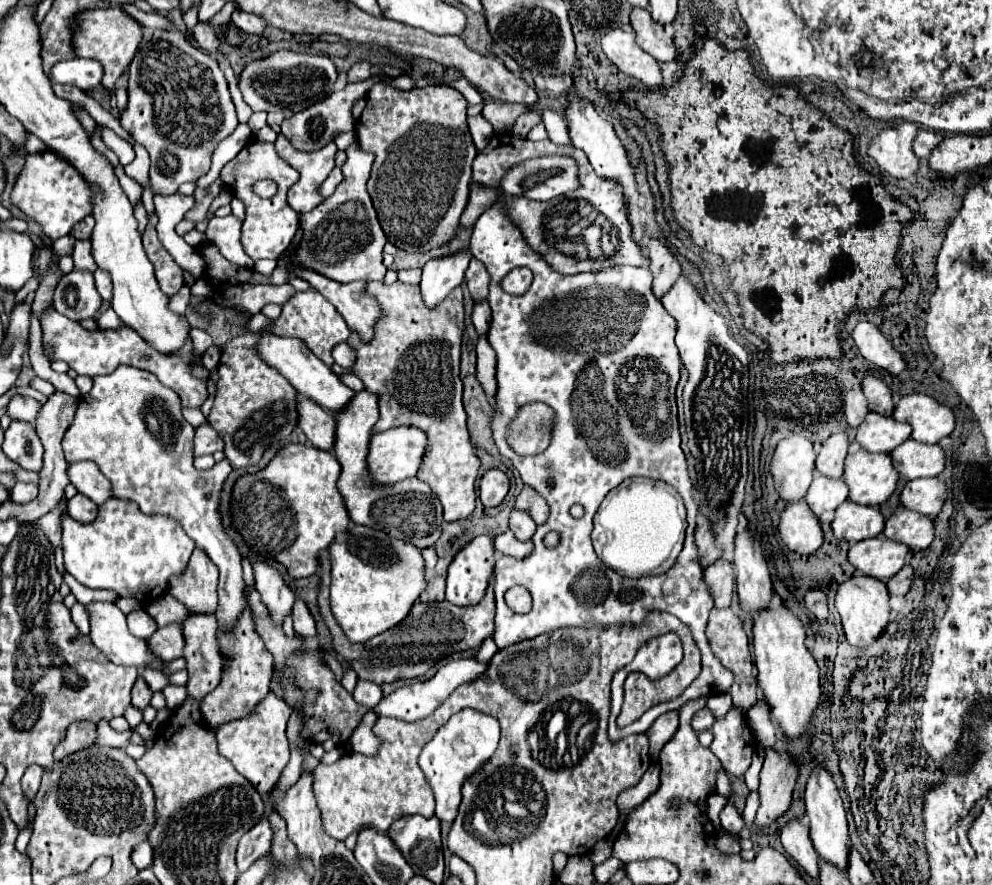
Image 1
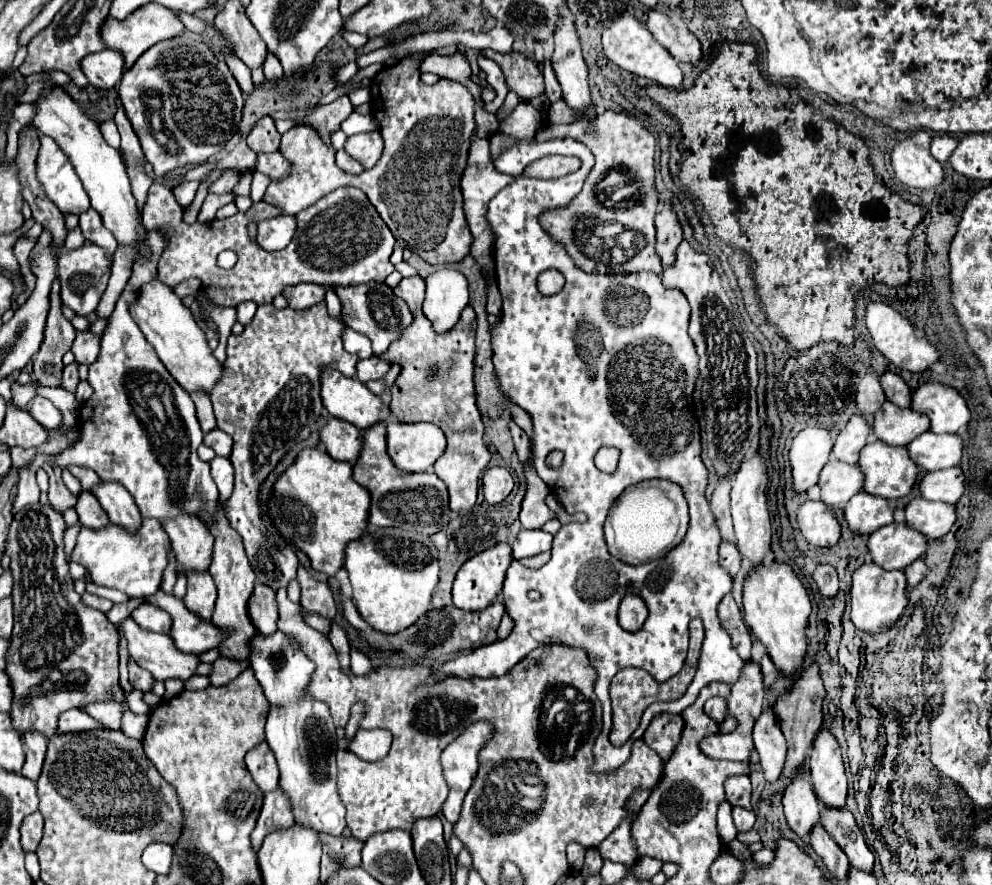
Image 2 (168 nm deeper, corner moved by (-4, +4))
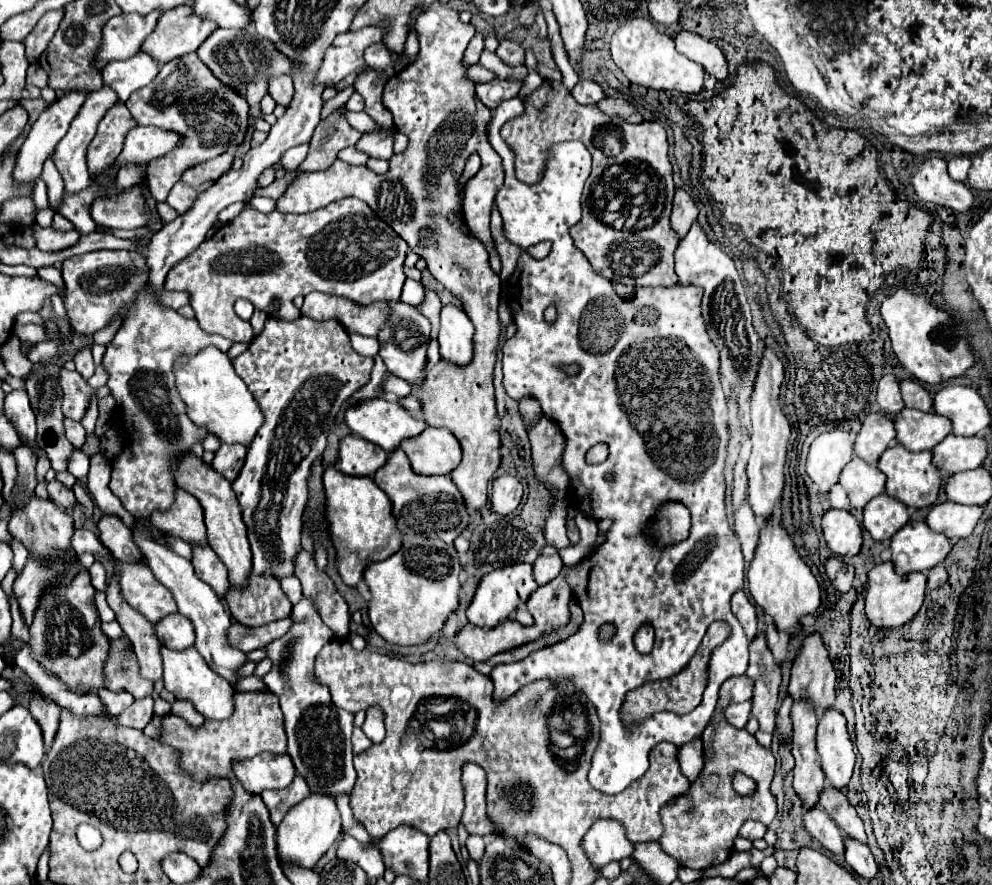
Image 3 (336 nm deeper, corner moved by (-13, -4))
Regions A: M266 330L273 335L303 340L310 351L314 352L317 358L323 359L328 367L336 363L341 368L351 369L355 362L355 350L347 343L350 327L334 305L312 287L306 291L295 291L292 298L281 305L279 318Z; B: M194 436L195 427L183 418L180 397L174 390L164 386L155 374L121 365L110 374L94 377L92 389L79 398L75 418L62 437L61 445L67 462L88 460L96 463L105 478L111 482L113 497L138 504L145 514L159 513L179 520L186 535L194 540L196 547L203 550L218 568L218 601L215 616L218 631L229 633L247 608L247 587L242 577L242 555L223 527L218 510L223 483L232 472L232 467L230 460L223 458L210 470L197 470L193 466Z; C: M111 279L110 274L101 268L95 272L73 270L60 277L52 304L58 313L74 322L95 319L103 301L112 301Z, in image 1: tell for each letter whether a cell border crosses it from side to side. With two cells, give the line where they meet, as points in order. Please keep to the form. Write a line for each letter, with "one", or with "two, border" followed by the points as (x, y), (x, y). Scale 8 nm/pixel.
A: two, border (346, 343), (339, 342), (330, 351), (334, 362)
B: one
C: two, border (93, 272), (93, 282), (102, 301)

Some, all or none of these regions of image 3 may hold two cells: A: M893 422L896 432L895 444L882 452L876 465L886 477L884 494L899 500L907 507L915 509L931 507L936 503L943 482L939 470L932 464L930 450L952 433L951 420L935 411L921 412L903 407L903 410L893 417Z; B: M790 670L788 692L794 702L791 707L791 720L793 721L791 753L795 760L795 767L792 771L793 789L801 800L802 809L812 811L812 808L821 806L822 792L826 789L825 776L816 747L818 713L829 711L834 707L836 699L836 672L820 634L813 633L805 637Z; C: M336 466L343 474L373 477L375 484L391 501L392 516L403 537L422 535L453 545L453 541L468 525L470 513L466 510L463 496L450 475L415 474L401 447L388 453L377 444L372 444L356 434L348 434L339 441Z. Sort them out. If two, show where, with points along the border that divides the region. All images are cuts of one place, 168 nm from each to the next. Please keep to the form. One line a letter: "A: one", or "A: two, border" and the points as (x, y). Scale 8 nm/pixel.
A: two, border (895, 443), (898, 442), (911, 451), (929, 451)
B: two, border (794, 703), (805, 702), (817, 713)
C: two, border (388, 453), (385, 462), (371, 476)

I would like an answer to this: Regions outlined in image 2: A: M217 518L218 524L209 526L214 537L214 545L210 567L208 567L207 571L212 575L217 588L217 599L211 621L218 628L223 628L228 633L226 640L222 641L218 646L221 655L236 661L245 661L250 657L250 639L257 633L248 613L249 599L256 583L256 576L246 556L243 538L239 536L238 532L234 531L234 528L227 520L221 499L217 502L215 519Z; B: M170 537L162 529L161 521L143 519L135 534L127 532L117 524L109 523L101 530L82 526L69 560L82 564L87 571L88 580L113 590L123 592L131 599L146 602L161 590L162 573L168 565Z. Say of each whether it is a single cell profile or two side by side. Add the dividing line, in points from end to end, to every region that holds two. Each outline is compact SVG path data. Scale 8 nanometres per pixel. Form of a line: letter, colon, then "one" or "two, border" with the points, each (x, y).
A: one
B: one

